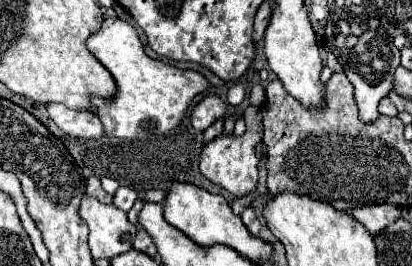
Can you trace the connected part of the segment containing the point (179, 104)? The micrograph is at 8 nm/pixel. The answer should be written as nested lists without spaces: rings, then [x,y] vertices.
[[[106,17],[100,31],[90,35],[88,49],[112,73],[118,93],[110,105],[98,105],[98,117],[108,137],[118,139],[148,139],[176,129],[192,111],[194,97],[208,93],[210,83],[198,71],[184,71],[164,61],[148,57],[136,29],[120,17]]]

